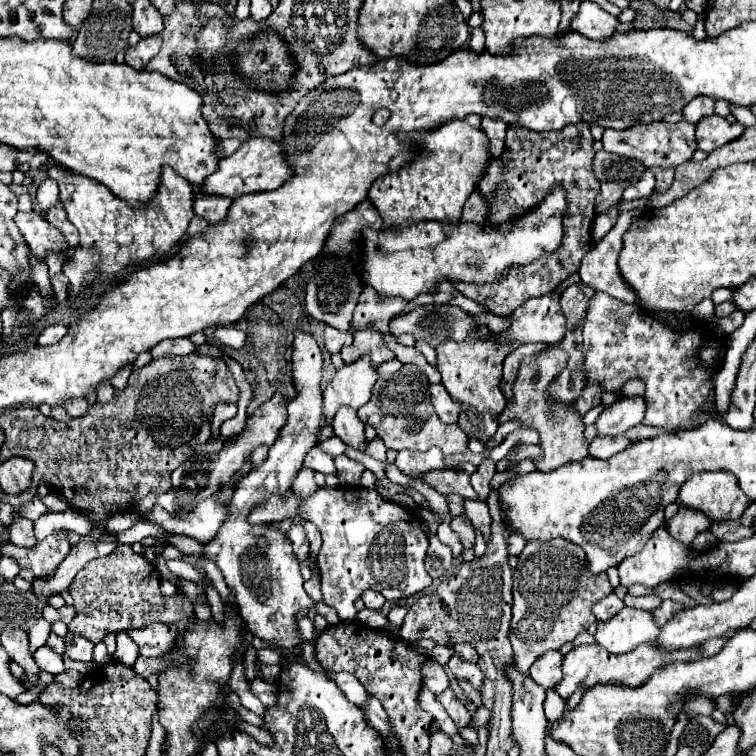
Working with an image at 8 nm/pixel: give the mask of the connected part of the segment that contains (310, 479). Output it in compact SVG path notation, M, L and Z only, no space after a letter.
M302 466L302 468L298 470L298 476L292 480L292 490L294 490L298 496L308 496L308 494L312 494L312 492L316 490L314 470Z

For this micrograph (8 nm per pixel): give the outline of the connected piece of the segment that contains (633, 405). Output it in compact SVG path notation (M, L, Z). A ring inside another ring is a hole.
M640 396L616 400L610 408L606 408L600 418L594 422L598 436L620 436L628 428L640 424L644 418L644 400Z

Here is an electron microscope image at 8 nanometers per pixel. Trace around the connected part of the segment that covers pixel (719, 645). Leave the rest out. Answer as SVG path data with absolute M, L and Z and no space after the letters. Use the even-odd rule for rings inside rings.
M711 638L707 640L702 646L700 646L703 657L709 658L716 655L723 648L725 644L725 638Z

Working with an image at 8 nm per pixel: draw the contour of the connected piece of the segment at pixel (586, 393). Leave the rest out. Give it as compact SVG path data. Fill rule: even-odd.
M586 386L580 394L580 398L574 402L574 408L580 416L584 416L590 408L598 406L600 404L600 396L602 396L602 386Z

